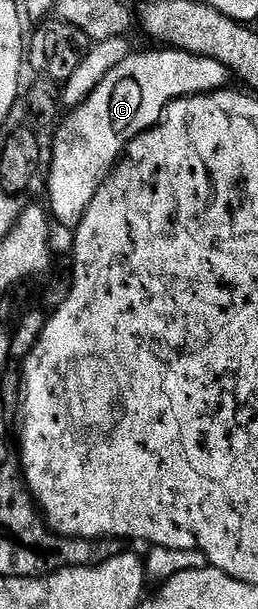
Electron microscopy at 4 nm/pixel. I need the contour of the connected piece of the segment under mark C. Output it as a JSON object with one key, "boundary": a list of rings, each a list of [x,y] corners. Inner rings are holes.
{"boundary":[[[168,46],[162,47],[161,52],[137,52],[134,51],[123,62],[119,62],[119,66],[115,66],[115,70],[111,70],[111,74],[107,74],[107,78],[103,78],[103,82],[99,82],[99,86],[95,86],[95,90],[91,90],[91,94],[87,97],[78,108],[72,109],[68,113],[69,116],[60,121],[56,125],[55,131],[57,133],[53,136],[53,161],[48,161],[47,172],[49,168],[49,204],[47,203],[48,211],[51,213],[52,219],[58,224],[67,226],[71,229],[76,229],[81,222],[81,216],[87,210],[87,206],[91,206],[91,198],[95,198],[95,194],[99,190],[99,186],[103,181],[113,173],[113,168],[117,165],[117,161],[121,159],[125,148],[134,138],[145,132],[148,128],[153,128],[161,121],[161,114],[164,112],[172,100],[182,100],[185,96],[202,96],[208,92],[219,92],[230,87],[231,73],[227,70],[227,66],[223,66],[223,62],[215,62],[215,58],[207,58],[199,54],[191,54],[190,52],[180,52],[177,48],[170,48]]]}

